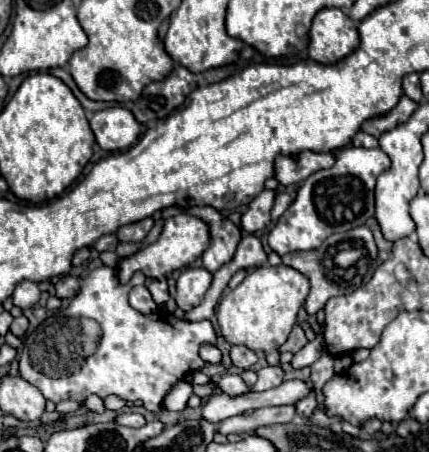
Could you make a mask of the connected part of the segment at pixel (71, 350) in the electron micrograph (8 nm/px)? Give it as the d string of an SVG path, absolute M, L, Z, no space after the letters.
M99 267L95 271L91 271L85 279L83 285L93 285L93 289L89 289L89 295L83 295L85 301L93 301L95 309L93 309L93 317L81 317L81 319L89 319L95 321L93 325L85 323L85 333L87 333L87 341L81 341L77 337L73 337L67 345L61 345L59 349L55 349L59 353L59 369L63 375L63 379L47 379L47 375L39 375L39 371L35 371L35 367L31 367L31 351L27 351L27 347L23 347L21 359L19 359L19 375L23 379L27 379L31 385L35 385L45 399L51 399L53 403L61 403L61 401L83 401L89 395L99 395L101 399L109 397L109 395L117 395L123 401L137 401L141 399L145 403L145 409L151 413L159 413L163 409L163 399L167 397L167 393L185 377L189 377L193 371L199 371L205 361L199 357L199 347L203 343L215 345L215 333L213 333L213 323L211 321L199 321L199 323L189 323L185 319L177 319L171 313L151 313L151 315L143 315L139 311L135 311L129 301L127 301L127 293L136 286L144 285L146 279L143 275L137 273L137 277L133 277L129 283L119 283L119 277L115 275L113 267Z

